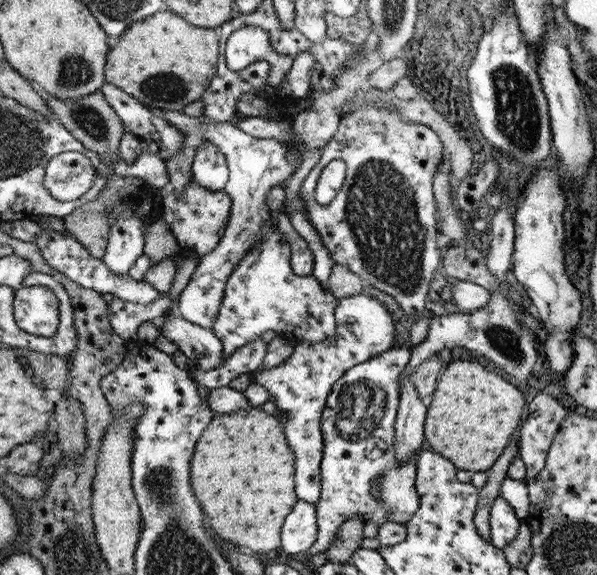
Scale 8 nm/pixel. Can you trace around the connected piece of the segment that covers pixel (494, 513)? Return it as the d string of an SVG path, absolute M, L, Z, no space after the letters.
M501 495L494 500L490 510L490 535L492 544L505 548L519 533L520 518L514 508Z

